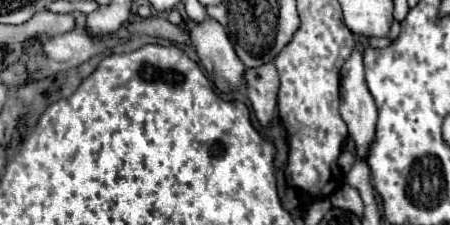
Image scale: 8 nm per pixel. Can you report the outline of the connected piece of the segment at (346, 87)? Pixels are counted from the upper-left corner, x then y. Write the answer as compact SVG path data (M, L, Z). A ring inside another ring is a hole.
M353 49L351 57L341 69L341 117L347 123L349 137L357 143L357 155L367 157L369 145L375 135L377 107L365 83L365 67L359 49Z

